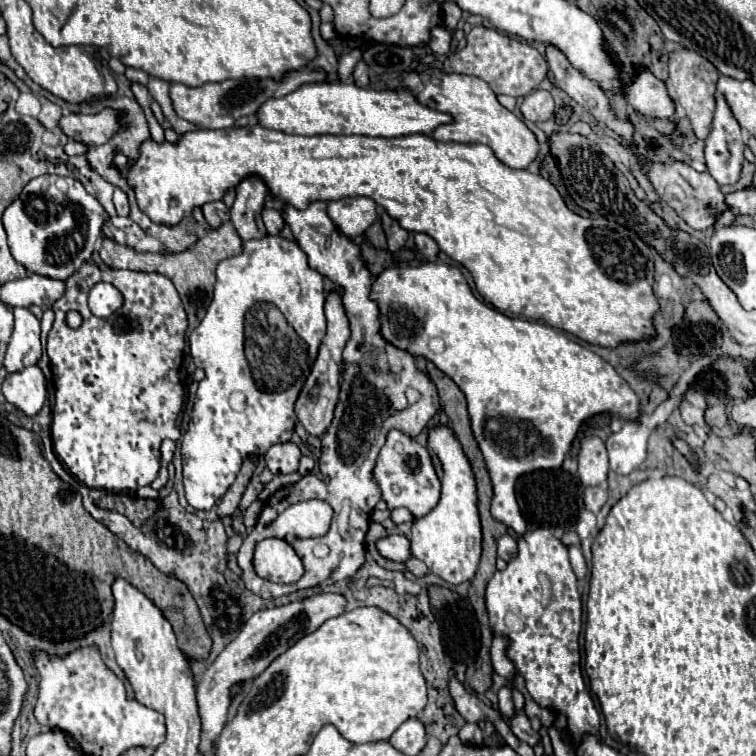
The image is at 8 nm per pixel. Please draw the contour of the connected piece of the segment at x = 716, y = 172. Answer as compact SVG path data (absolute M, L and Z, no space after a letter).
M716 96L712 130L706 138L706 166L718 184L736 184L744 164L744 140L740 124L732 116L724 96Z

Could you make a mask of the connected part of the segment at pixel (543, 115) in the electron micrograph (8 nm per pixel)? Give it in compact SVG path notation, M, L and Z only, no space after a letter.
M534 90L524 96L520 104L520 112L530 122L544 122L554 114L554 100L552 94L546 90Z

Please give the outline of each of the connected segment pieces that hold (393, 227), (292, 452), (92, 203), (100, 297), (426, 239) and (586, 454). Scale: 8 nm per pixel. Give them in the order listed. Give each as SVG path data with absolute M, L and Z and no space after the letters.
M384 210L378 212L378 214L380 214L380 220L382 220L382 230L384 230L386 240L388 240L388 248L390 250L402 248L406 238L408 238L408 232L404 228L400 228L400 224L396 220L392 220Z
M292 442L276 444L266 452L266 466L272 470L272 474L296 472L298 460L300 460L300 448Z
M38 176L24 186L24 192L4 212L4 228L12 256L28 272L54 280L68 280L90 260L102 226L110 220L100 202L90 196L74 178Z
M96 284L88 296L88 306L94 316L106 318L122 306L122 294L112 284Z
M414 234L414 238L416 238L416 248L418 248L418 252L420 252L428 262L436 262L436 258L438 258L438 244L436 244L430 236L426 236L426 234Z
M586 436L580 440L578 454L578 478L584 486L602 486L608 478L608 454L598 436Z

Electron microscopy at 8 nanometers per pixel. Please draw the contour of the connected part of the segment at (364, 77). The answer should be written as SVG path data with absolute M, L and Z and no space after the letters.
M360 60L354 68L354 82L358 86L368 86L368 66L364 60Z

